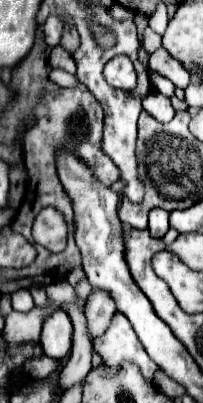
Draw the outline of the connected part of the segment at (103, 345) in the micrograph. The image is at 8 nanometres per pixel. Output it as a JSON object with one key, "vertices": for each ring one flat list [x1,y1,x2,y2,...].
{"vertices":[[116,312,104,336,94,338,94,352,100,354,102,364,110,370,120,370,124,362,132,362,140,368,146,382,152,384,154,372,158,370,156,362,144,352,138,336,134,334,128,318,122,312]]}

